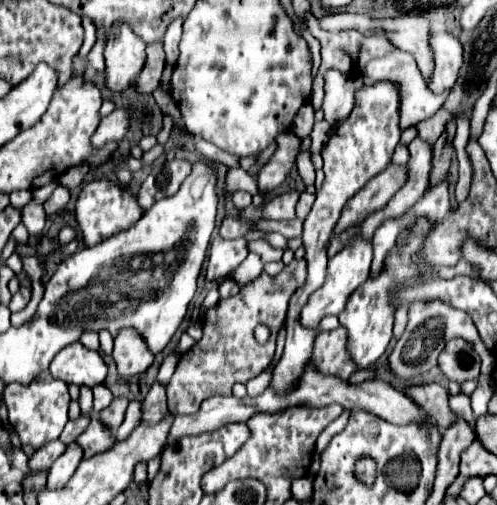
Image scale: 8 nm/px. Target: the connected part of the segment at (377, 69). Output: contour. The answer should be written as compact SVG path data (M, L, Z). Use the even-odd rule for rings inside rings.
M395 50L383 58L375 58L371 60L367 66L365 66L365 76L363 76L365 84L377 84L377 82L393 82L395 86L399 86L399 96L401 96L401 106L399 106L399 128L405 130L405 128L411 128L415 126L417 122L433 116L437 110L439 110L444 104L449 90L443 92L440 95L435 95L427 86L425 86L425 80L421 78L421 72L415 64L415 58L403 50Z

